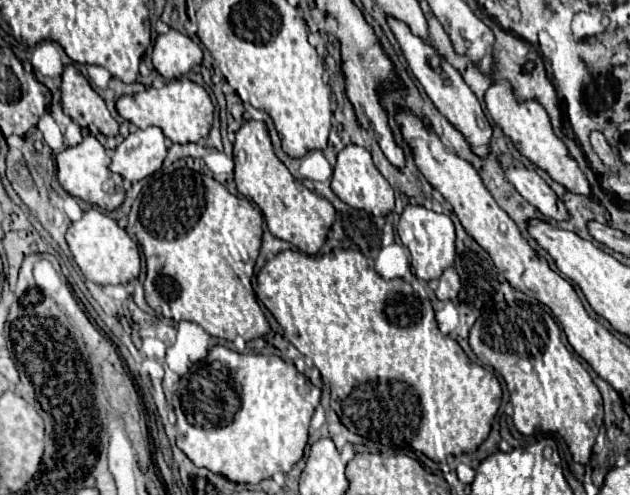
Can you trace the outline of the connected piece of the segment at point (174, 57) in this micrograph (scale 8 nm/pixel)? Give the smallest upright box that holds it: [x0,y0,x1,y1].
[152,29,202,79]

